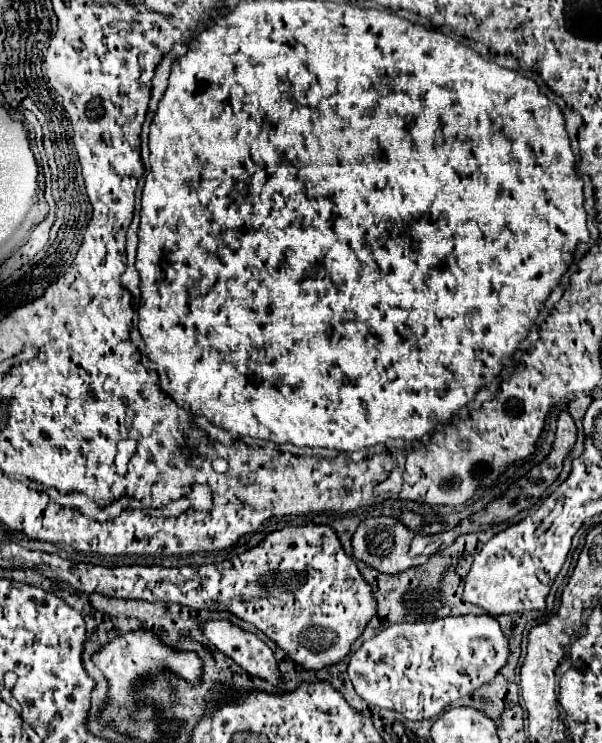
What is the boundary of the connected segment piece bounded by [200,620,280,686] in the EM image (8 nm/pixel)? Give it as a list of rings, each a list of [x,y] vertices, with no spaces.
[[[230,620],[200,622],[200,630],[204,630],[204,636],[218,650],[222,650],[222,654],[232,658],[246,672],[250,672],[252,676],[262,676],[270,684],[278,686],[280,674],[276,668],[274,654],[256,634],[242,630]]]

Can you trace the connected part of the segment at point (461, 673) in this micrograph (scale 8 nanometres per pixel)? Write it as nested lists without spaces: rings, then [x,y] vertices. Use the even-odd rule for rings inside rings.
[[[466,614],[466,616],[448,616],[438,618],[430,624],[394,624],[382,630],[372,640],[364,642],[350,658],[348,676],[354,682],[356,692],[370,704],[402,712],[410,720],[426,720],[440,714],[446,706],[460,700],[464,694],[478,690],[482,684],[490,682],[498,670],[508,660],[508,640],[500,630],[500,624],[494,616],[488,614]]]

